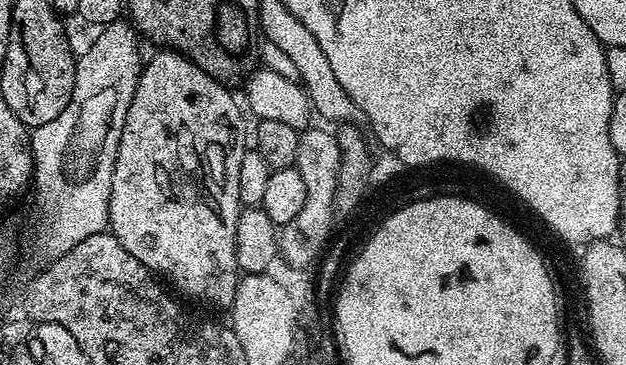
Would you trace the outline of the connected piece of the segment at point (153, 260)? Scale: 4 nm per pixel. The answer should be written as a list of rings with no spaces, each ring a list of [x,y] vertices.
[[[163,48],[151,59],[146,59],[145,65],[140,69],[137,88],[133,92],[133,100],[129,104],[129,112],[125,116],[125,124],[121,128],[121,140],[115,157],[113,168],[113,184],[109,196],[109,223],[110,233],[129,252],[129,256],[137,256],[144,268],[160,279],[166,280],[180,295],[192,298],[195,302],[208,302],[211,306],[230,307],[235,298],[235,289],[241,277],[237,264],[235,245],[237,244],[237,220],[241,203],[239,200],[239,181],[241,180],[241,160],[249,146],[249,134],[243,131],[243,114],[235,103],[235,98],[230,94],[228,87],[213,76],[209,76],[197,64],[193,64],[184,54],[170,48]]]

